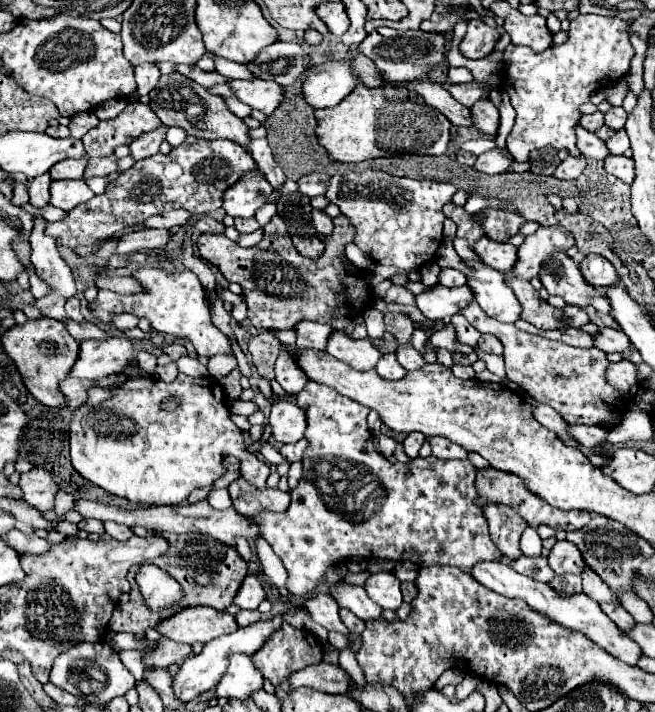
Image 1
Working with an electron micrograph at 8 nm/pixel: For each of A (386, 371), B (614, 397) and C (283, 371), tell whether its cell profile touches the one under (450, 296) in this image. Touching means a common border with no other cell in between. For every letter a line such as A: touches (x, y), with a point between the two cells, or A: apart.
A: apart
B: touches (466, 305)
C: apart

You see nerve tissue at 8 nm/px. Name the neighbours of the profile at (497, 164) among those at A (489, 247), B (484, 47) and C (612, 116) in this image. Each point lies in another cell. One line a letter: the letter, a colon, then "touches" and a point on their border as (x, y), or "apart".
A: apart
B: apart
C: apart

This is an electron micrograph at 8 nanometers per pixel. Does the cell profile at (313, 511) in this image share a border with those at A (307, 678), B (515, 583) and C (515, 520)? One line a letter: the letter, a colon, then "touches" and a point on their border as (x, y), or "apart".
A: apart
B: touches (485, 559)
C: touches (490, 536)

